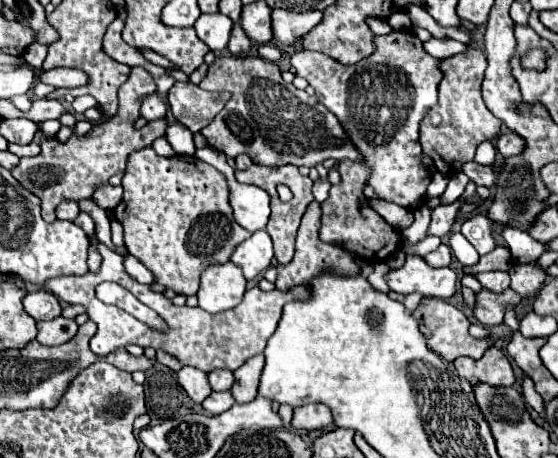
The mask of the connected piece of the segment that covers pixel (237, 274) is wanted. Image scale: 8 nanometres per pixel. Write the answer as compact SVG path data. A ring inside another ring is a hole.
M233 262L209 266L201 274L201 286L197 292L199 308L205 312L223 312L241 302L247 280Z

